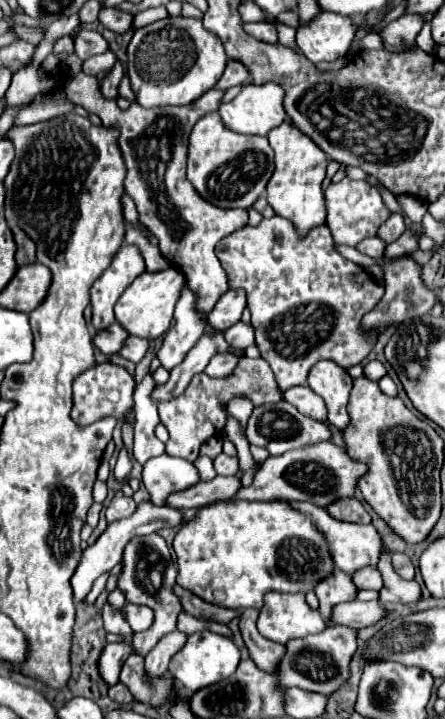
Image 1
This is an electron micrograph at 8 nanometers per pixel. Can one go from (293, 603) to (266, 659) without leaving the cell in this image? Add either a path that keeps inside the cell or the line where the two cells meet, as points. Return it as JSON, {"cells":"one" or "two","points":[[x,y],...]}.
{"cells":"two","points":[[259,609],[257,627],[260,634],[274,642],[285,645]]}

